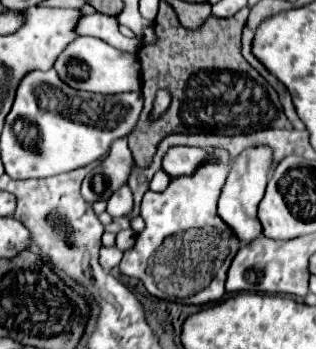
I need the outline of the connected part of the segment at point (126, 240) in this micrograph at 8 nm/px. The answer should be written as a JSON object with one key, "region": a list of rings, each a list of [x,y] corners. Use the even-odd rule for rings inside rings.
{"region":[[[125,229],[125,231],[119,231],[119,233],[117,233],[117,247],[119,247],[121,251],[129,251],[127,247],[131,247],[131,245],[133,245],[135,237],[137,237],[137,233],[135,233],[133,229]]]}

